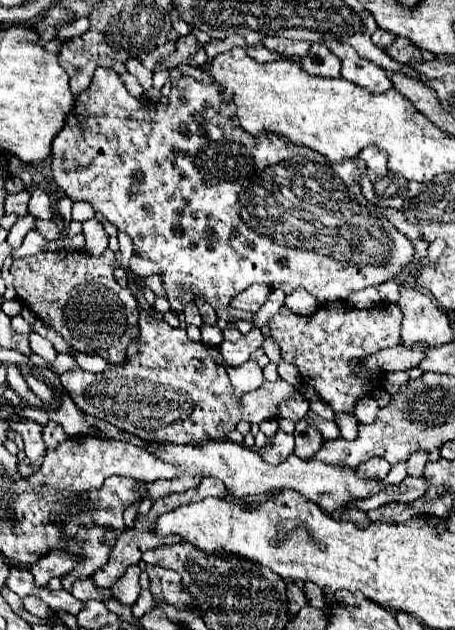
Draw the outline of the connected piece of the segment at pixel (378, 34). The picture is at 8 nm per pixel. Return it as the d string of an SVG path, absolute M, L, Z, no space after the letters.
M376 29L376 31L372 33L372 41L374 41L374 45L378 45L380 49L386 49L388 45L392 45L392 43L394 43L394 39L396 39L396 35L394 35L394 33L390 33L390 31Z

